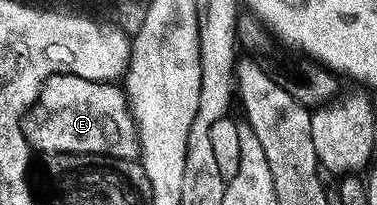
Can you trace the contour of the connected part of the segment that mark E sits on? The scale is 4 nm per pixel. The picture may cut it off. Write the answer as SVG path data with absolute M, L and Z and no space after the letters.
M53 73L46 79L21 123L21 130L38 154L92 153L99 157L122 157L125 161L137 161L141 156L124 88L70 73Z

